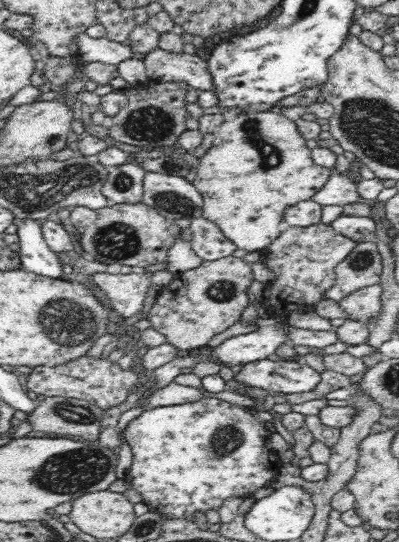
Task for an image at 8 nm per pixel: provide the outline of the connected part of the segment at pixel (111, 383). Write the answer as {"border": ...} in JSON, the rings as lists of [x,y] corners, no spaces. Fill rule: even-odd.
{"border":[[[87,356],[62,365],[35,367],[27,380],[27,387],[37,395],[84,399],[103,410],[112,405],[120,405],[128,397],[130,389],[137,384],[138,373],[122,370],[116,361],[111,363],[108,358],[92,359]]]}

